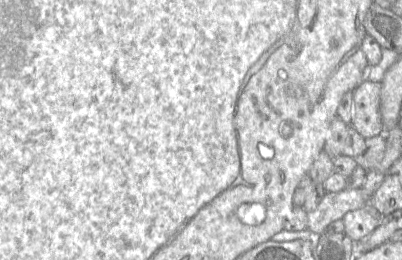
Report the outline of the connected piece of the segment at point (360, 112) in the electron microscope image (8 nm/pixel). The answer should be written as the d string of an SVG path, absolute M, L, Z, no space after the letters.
M364 79L353 91L351 126L365 139L384 134L380 113L382 82Z

